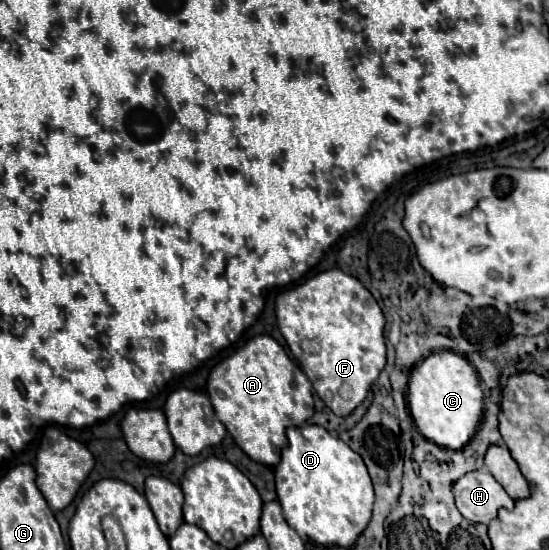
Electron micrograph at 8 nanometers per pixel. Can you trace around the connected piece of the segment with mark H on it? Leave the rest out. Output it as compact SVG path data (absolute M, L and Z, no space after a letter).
M486 469L462 475L454 483L454 497L458 511L476 523L490 523L500 507L514 509L514 499Z

